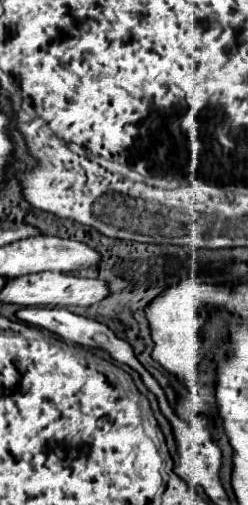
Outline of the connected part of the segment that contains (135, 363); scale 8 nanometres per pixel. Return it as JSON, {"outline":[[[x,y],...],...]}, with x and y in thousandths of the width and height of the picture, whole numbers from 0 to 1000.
{"outline":[[[89,608],[65,624],[73,624],[81,636],[121,640],[121,644],[145,644],[145,648],[177,648],[177,651],[242,663],[250,671],[274,671],[274,675],[298,675],[298,679],[323,679],[323,683],[347,683],[347,687],[427,691],[468,715],[492,715],[492,719],[524,723],[524,727],[548,731],[565,743],[581,743],[589,762],[597,762],[605,774],[621,774],[621,778],[661,778],[661,774],[637,766],[637,758],[597,747],[605,739],[565,723],[565,715],[548,711],[532,687],[524,687],[500,671],[468,667],[419,640],[395,640],[395,636],[379,636],[379,632],[355,632],[355,628],[331,628],[331,624],[306,624],[306,620],[282,620],[282,616],[258,612],[258,608]]]}

